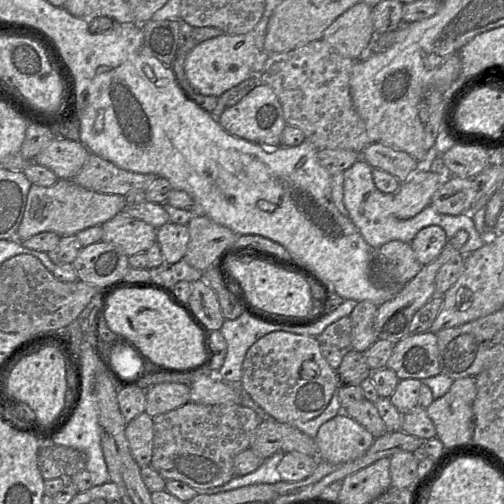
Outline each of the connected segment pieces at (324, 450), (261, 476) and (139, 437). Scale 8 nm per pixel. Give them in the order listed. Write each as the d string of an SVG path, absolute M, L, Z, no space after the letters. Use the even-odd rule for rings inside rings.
M341 412L322 424L315 437L317 458L332 464L361 457L375 438L346 413Z
M277 452L266 458L262 465L254 472L244 476L235 476L228 483L198 491L200 494L217 494L220 492L234 490L240 487L253 484L273 484L281 481L281 476L277 470L277 466L282 460L285 453Z
M143 412L126 425L129 448L140 468L149 466L152 460L153 424L153 418Z

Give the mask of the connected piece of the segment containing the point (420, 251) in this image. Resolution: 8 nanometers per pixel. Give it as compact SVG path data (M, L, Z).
M437 225L422 228L411 241L414 255L420 264L434 261L447 243L445 231Z

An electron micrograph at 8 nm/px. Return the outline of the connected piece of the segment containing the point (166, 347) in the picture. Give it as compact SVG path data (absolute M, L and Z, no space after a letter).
M119 289L109 297L103 316L111 331L132 340L159 367L191 369L201 366L209 357L205 333L159 290Z

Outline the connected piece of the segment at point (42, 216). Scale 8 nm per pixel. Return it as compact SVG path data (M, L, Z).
M59 179L50 187L32 184L16 238L23 241L42 232L54 232L60 237L76 235L81 230L102 225L112 219L122 212L125 205L125 197L122 195L88 190L73 180Z

